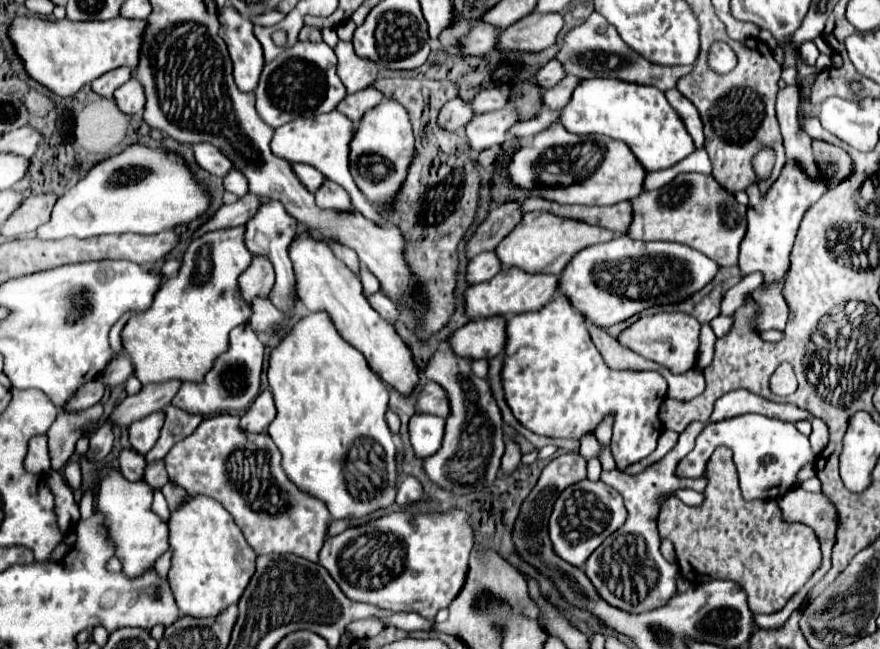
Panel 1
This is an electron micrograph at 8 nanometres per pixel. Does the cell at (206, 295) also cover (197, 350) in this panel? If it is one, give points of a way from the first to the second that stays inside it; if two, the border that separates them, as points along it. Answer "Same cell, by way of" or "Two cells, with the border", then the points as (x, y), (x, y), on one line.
Same cell, by way of (203, 326)

